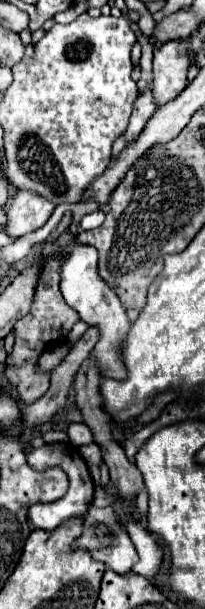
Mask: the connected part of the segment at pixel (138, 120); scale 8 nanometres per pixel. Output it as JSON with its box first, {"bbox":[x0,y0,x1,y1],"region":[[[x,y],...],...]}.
{"bbox":[126,86,156,142],"region":[[[146,86],[140,94],[138,100],[134,102],[134,112],[126,130],[126,140],[132,142],[138,138],[138,134],[142,132],[142,128],[146,126],[146,122],[150,120],[150,116],[156,112],[156,104],[152,102],[152,86]]]}

